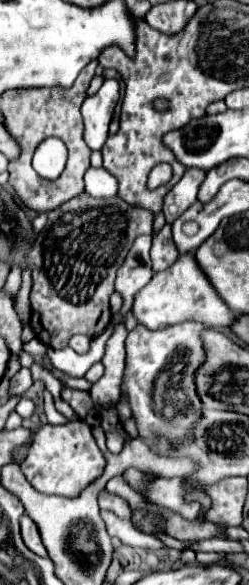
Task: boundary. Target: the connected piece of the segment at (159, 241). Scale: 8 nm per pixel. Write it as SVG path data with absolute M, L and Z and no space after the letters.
M165 223L161 231L157 231L153 235L153 245L151 245L151 261L153 261L153 271L163 271L169 265L173 265L173 261L177 261L179 251L173 245L173 237L171 237L171 225Z

